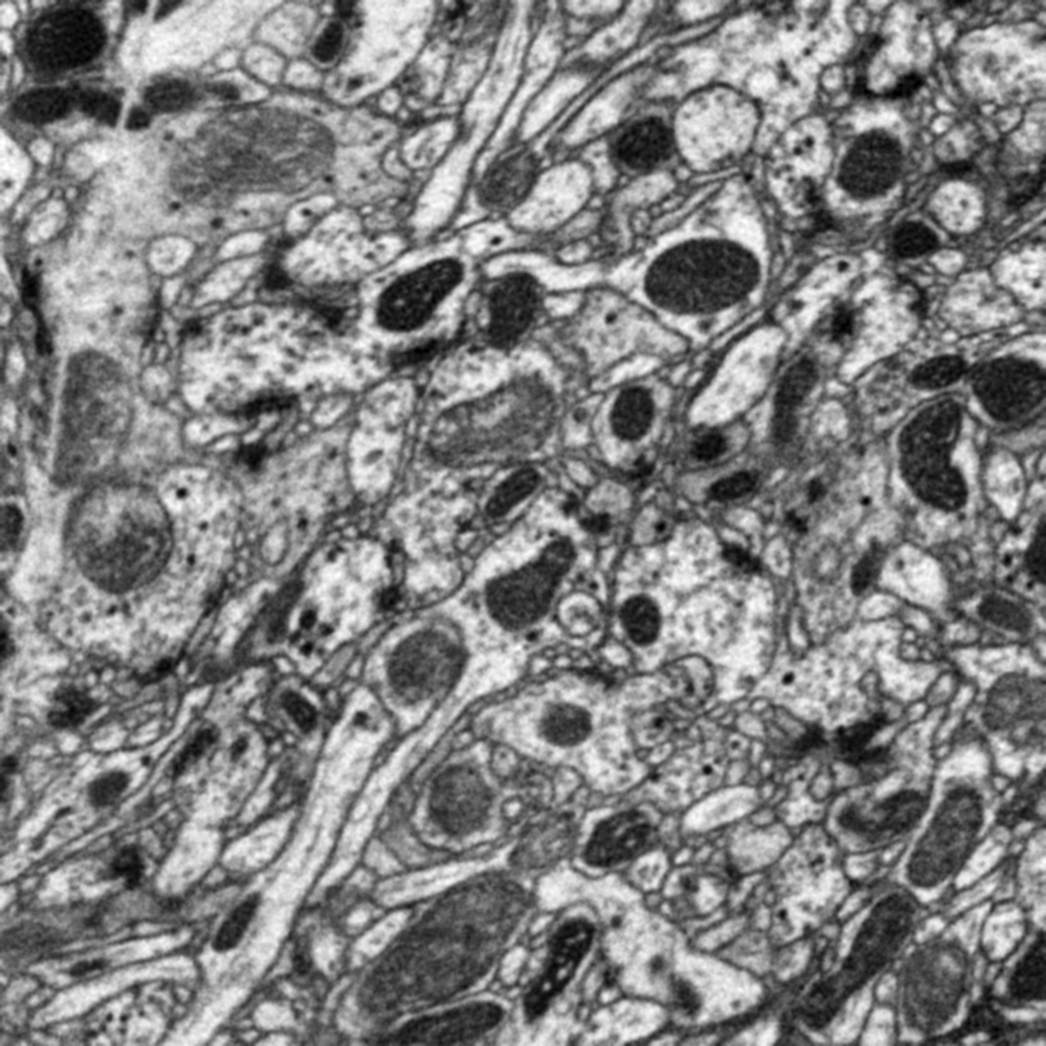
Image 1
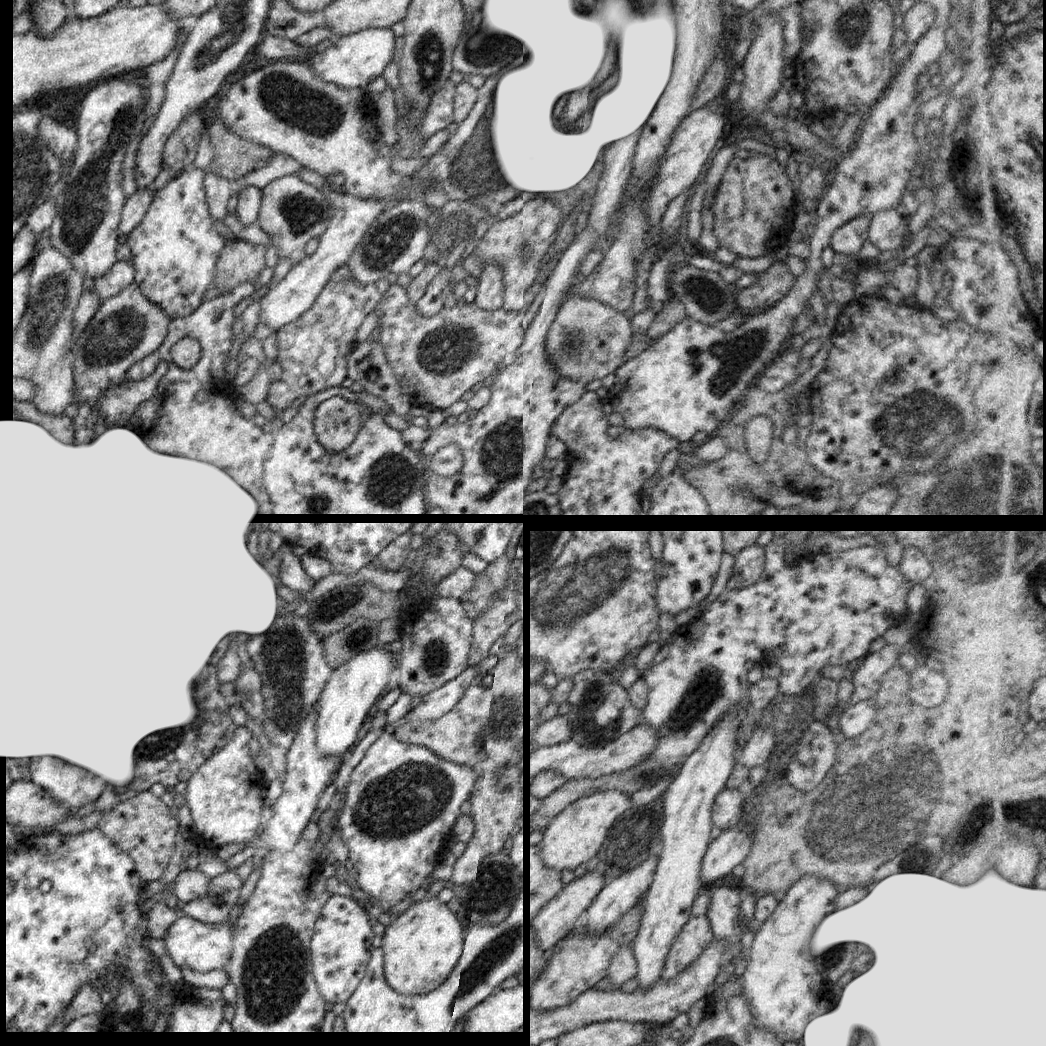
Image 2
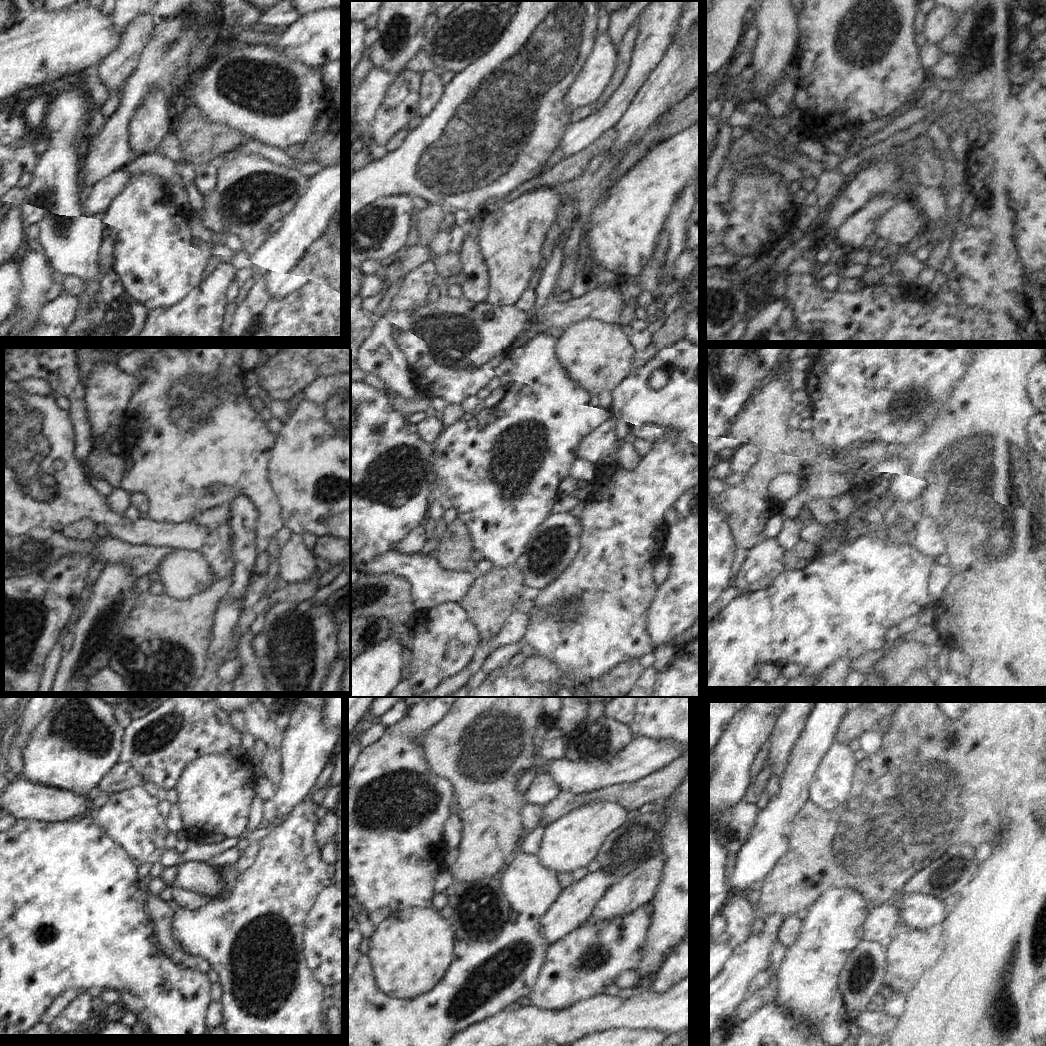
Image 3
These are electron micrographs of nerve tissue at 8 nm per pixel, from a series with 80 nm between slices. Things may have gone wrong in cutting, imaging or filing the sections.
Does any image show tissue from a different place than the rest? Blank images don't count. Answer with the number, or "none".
none

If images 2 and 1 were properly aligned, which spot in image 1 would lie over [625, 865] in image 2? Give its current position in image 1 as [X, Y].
[513, 159]

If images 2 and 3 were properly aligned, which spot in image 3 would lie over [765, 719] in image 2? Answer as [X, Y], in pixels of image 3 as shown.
[781, 740]

